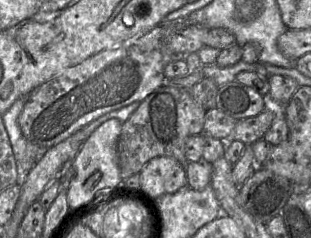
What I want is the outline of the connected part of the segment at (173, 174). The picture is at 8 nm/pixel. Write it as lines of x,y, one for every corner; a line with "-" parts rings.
155,157
147,162
140,175
140,188
154,198
173,194
187,187
185,166
171,157

